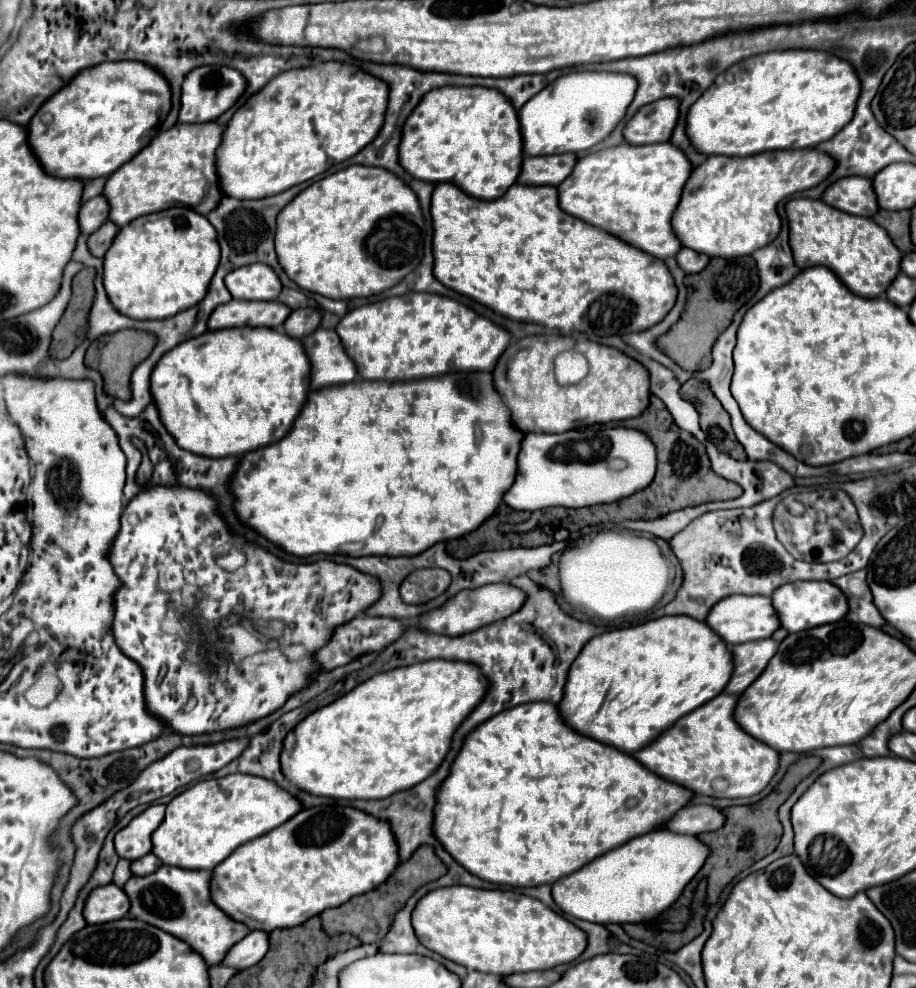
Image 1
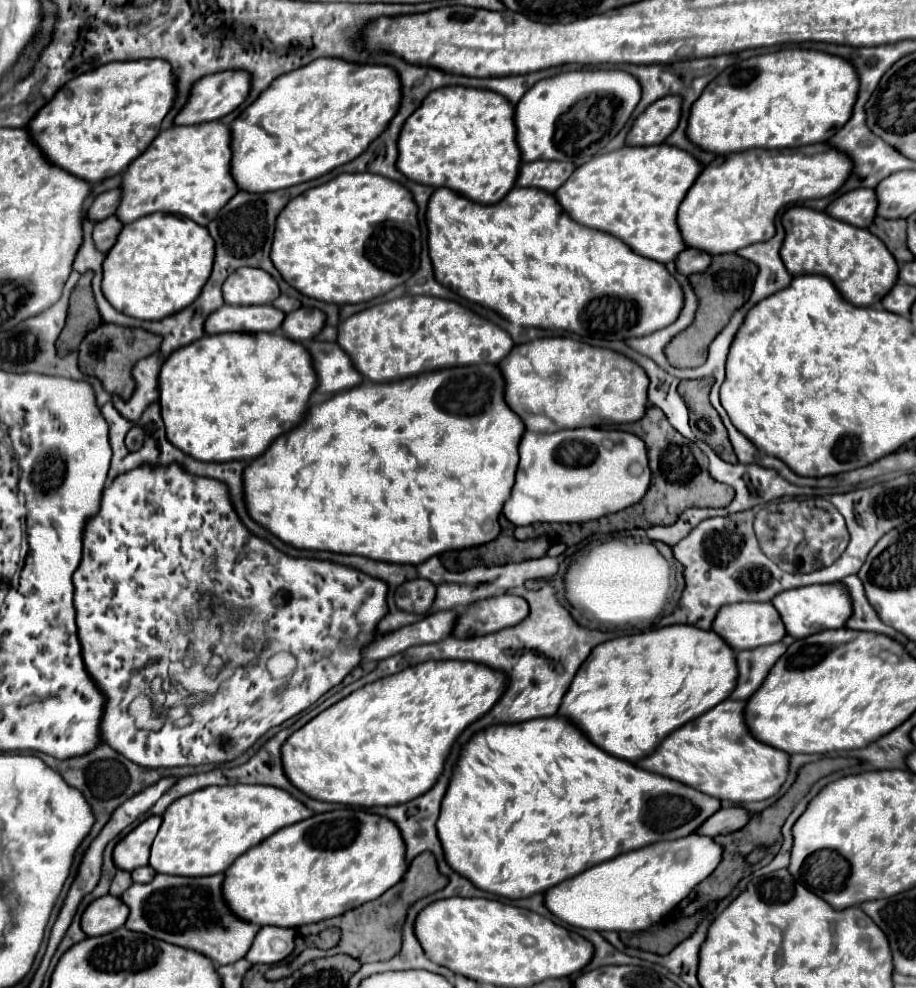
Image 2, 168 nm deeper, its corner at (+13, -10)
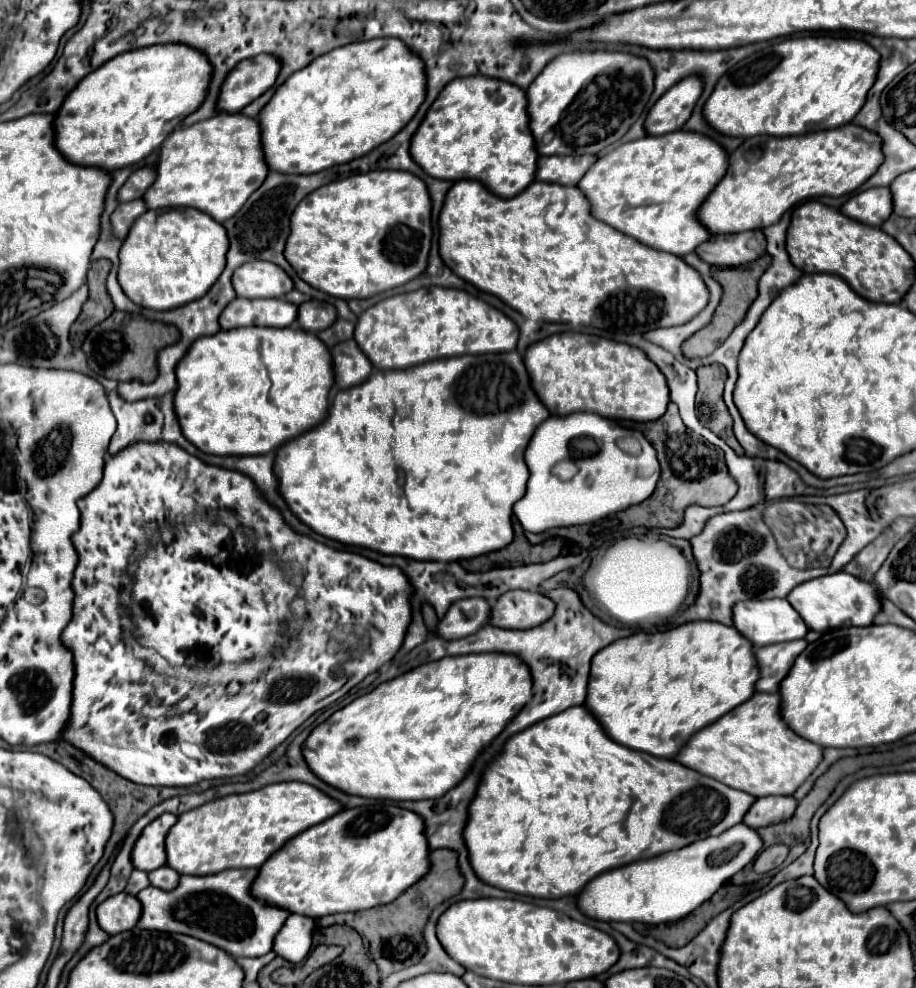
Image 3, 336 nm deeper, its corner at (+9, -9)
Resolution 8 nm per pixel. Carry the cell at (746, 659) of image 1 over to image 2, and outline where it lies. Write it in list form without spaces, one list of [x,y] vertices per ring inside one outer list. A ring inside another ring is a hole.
[[[770,644],[770,646],[760,646],[754,650],[740,650],[736,654],[738,660],[738,686],[732,692],[732,700],[748,700],[766,680],[768,672],[776,664],[776,660],[786,652],[786,644]]]

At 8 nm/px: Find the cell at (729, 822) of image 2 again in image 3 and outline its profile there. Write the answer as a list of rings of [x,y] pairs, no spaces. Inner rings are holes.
[[[760,797],[746,811],[742,823],[754,829],[774,825],[786,821],[794,813],[794,809],[796,809],[796,801],[792,797]]]

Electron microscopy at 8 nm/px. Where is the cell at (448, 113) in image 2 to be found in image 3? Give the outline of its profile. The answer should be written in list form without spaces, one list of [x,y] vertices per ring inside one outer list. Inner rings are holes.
[[[488,77],[450,81],[414,133],[410,155],[434,179],[476,179],[498,197],[518,195],[534,181],[538,161],[528,127],[526,93],[516,85]]]

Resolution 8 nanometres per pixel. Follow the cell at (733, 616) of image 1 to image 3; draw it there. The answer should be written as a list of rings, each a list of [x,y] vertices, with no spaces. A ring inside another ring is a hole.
[[[786,598],[772,599],[748,599],[734,605],[734,627],[754,645],[770,645],[770,643],[782,643],[782,641],[794,641],[802,639],[808,631],[802,617],[792,609],[792,605]]]

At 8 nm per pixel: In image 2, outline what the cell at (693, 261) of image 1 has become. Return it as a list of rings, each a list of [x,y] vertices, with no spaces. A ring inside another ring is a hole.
[[[686,248],[676,258],[678,272],[682,272],[682,274],[696,274],[698,270],[702,272],[702,270],[706,270],[706,266],[710,266],[710,262],[712,262],[712,254],[708,254],[704,250],[696,250],[696,248]]]

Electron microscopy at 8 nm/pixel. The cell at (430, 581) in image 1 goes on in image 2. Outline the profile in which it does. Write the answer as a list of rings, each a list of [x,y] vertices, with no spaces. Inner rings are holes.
[[[410,580],[404,582],[396,590],[396,606],[404,612],[428,612],[434,602],[434,584],[426,580]]]

